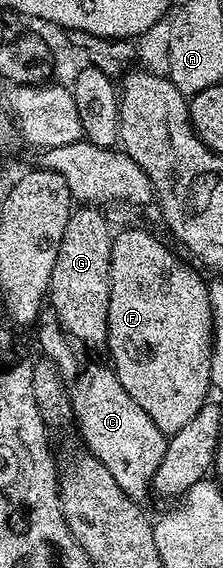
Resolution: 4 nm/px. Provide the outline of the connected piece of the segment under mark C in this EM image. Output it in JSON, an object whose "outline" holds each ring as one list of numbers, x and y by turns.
{"outline":[[45,315,36,330,36,340,44,351,41,353,60,369,60,379,65,385,71,386,72,415,75,427,80,427,79,439,83,447,93,452,98,462,110,470,114,482,122,486,131,500,143,501,143,496,149,495,150,481,158,470,158,462,162,462,162,454,166,454,166,434,158,430,158,426,154,426,154,418,150,418,150,414,146,414,146,410,142,410,142,406,126,394,122,382,118,382,115,371,107,363,92,364,84,372,80,356,76,353,77,345,55,315]]}

